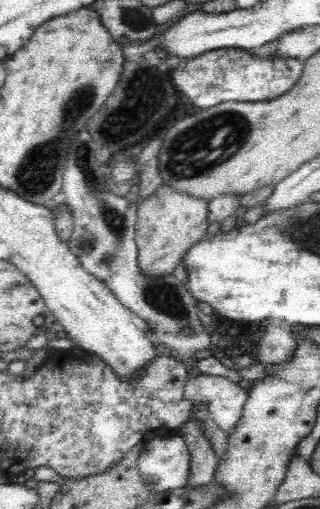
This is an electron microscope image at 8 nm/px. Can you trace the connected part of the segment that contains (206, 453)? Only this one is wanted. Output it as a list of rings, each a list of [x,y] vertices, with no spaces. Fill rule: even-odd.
[[[193,416],[182,425],[180,435],[185,438],[189,452],[189,477],[185,488],[206,487],[214,481],[218,468],[217,456]]]

